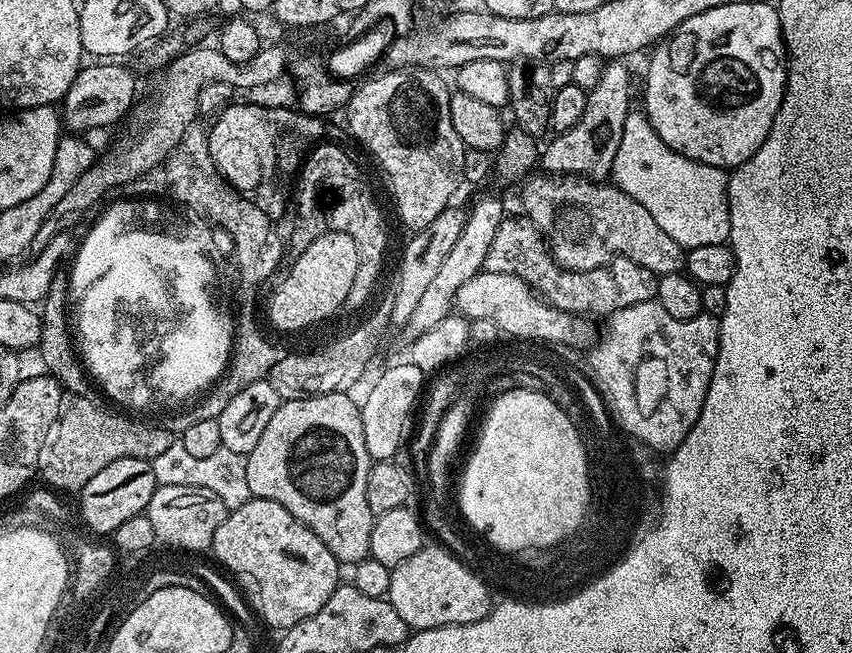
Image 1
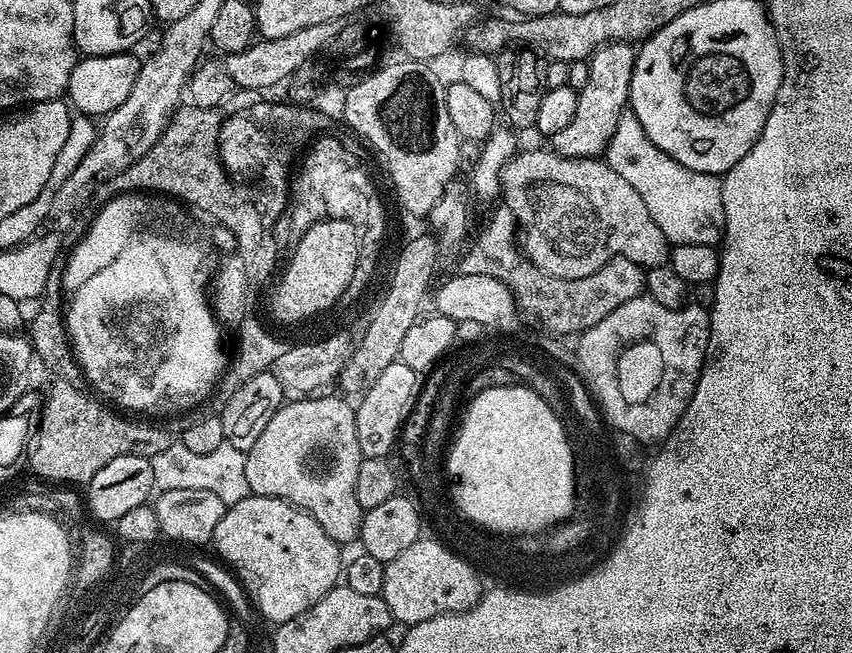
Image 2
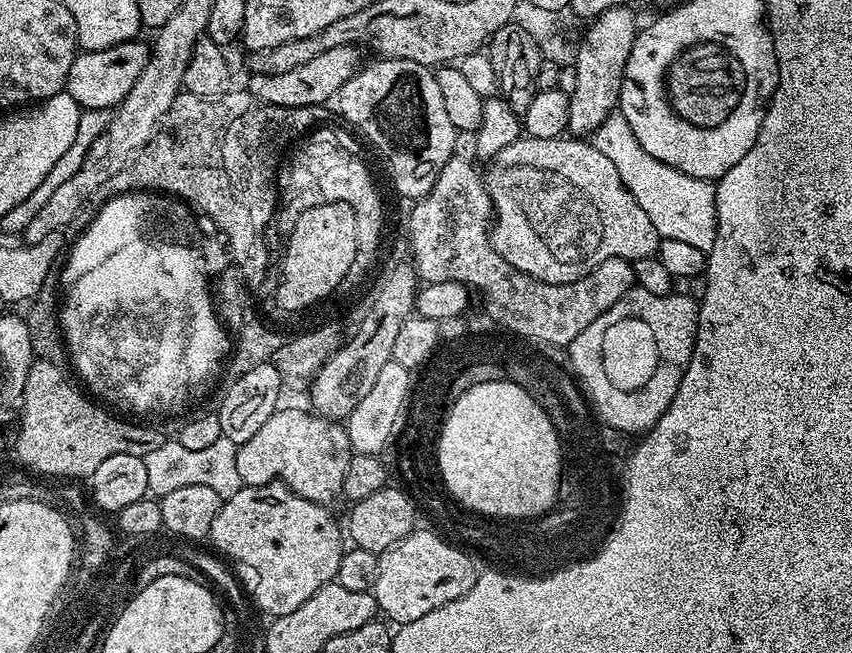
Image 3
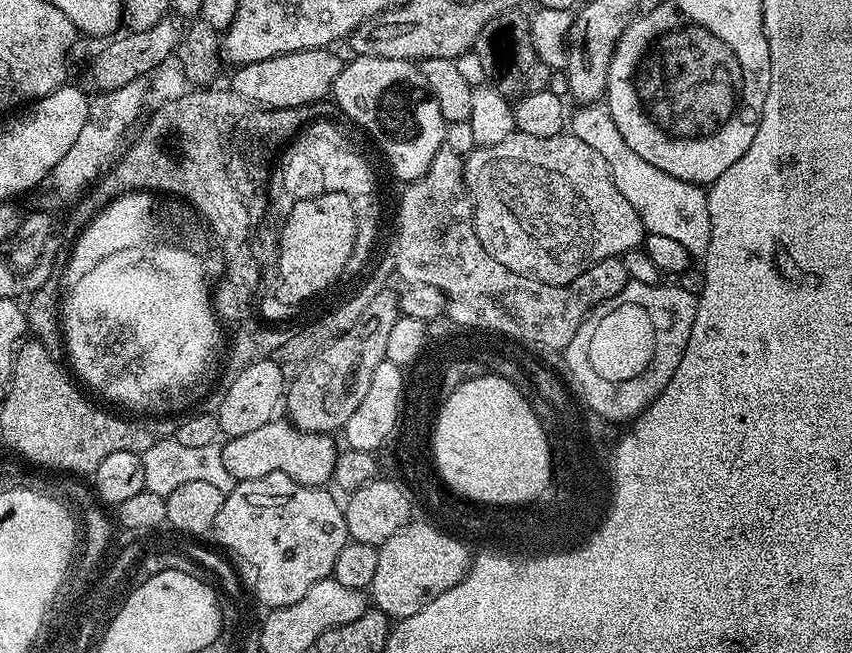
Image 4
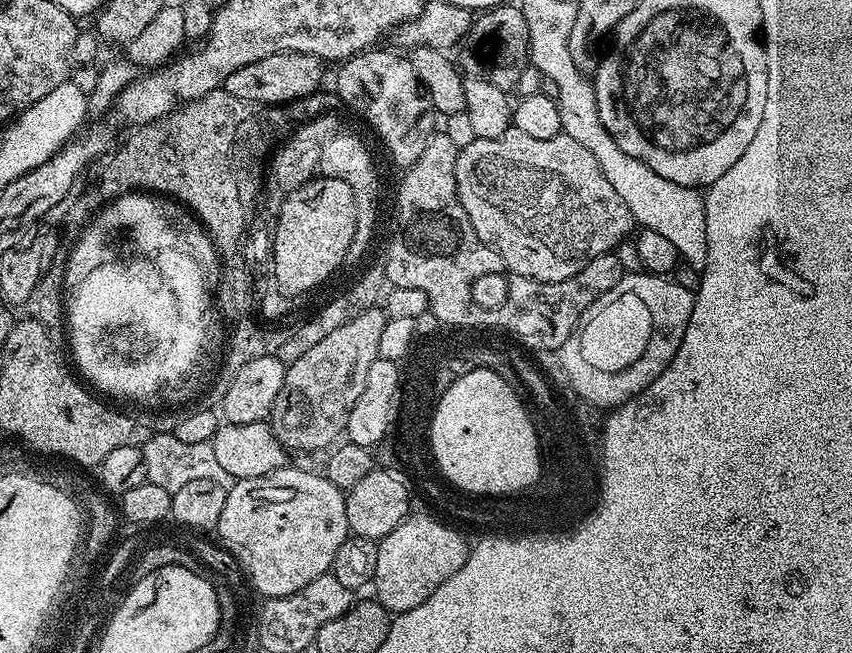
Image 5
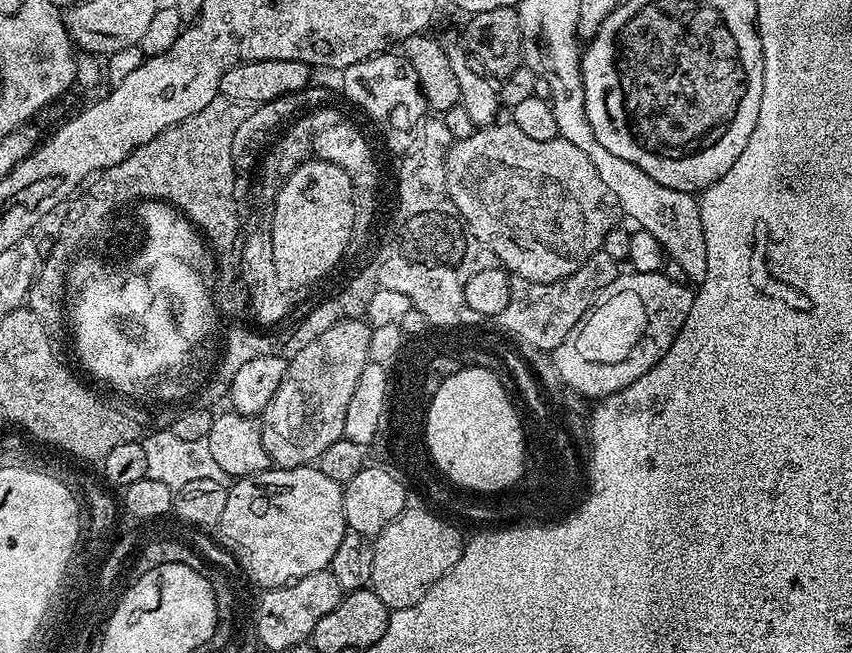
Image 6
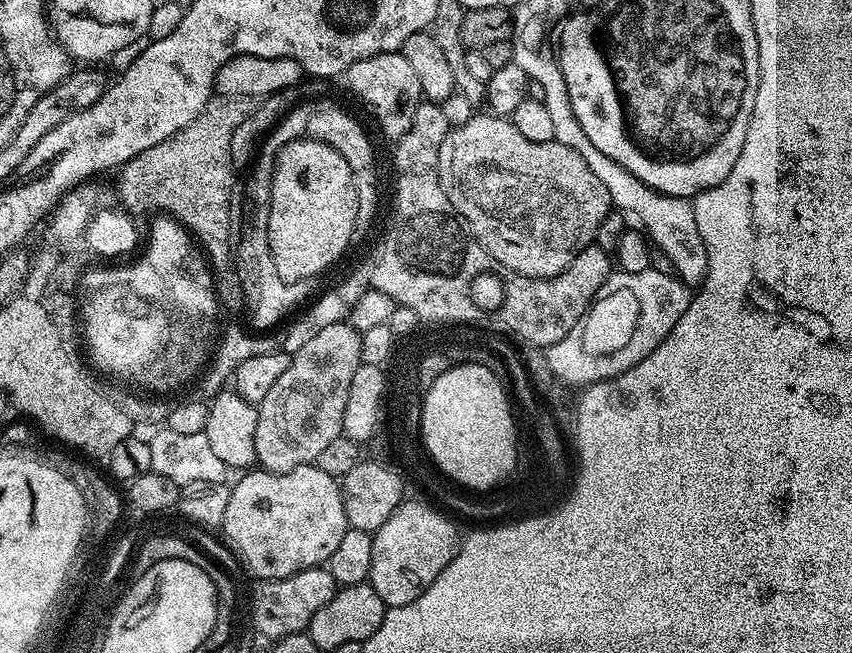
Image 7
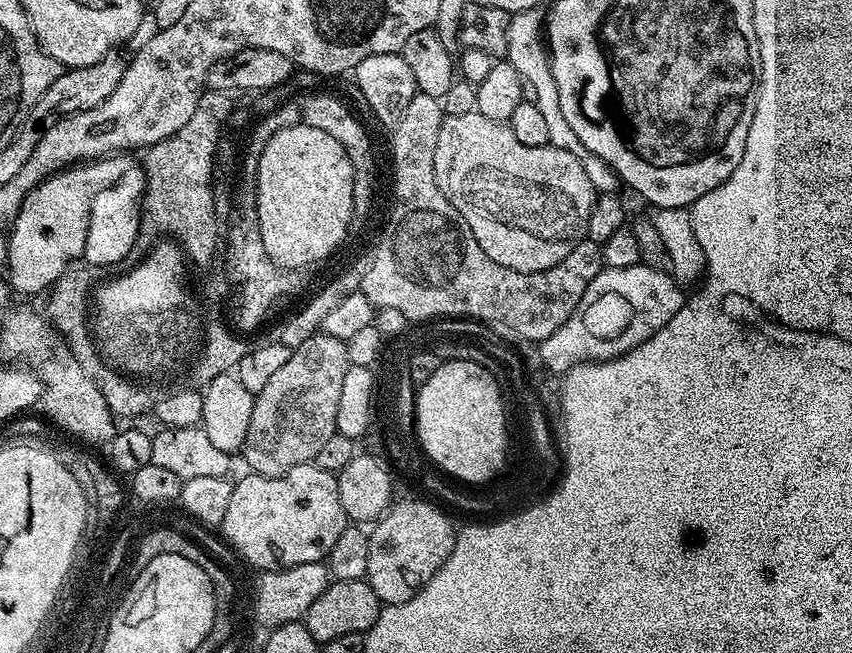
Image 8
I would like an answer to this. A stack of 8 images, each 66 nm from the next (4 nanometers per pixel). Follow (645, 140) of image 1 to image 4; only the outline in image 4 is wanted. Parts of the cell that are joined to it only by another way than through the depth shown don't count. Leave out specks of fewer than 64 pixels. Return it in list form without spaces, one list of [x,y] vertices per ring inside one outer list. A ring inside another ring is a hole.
[[[603,103],[584,104],[570,116],[571,135],[577,136],[586,146],[598,150],[602,158],[606,158],[606,166],[610,166],[610,174],[614,186],[638,210],[638,218],[642,218],[644,231],[648,234],[662,234],[665,238],[675,238],[686,246],[688,253],[694,258],[703,257],[710,246],[710,210],[708,194],[701,185],[682,182],[682,178],[674,178],[666,174],[666,170],[658,170],[658,166],[650,166],[643,158],[638,158],[630,146],[626,146],[626,138],[618,134],[618,126],[610,118],[607,107]]]

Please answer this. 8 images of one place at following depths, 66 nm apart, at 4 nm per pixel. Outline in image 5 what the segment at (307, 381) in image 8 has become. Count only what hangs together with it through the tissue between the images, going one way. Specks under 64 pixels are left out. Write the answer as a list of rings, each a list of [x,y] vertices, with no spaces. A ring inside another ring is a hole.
[[[379,307],[367,308],[285,367],[282,390],[274,409],[276,438],[285,449],[316,452],[335,445],[345,435],[350,410],[354,410],[354,402],[358,402],[366,386],[370,365],[379,357],[378,342],[382,342],[385,323],[385,313]]]

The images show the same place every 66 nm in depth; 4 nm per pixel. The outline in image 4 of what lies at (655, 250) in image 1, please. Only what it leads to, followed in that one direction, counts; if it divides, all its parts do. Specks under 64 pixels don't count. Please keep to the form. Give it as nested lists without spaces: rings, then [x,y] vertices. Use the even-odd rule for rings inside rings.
[[[515,131],[510,138],[498,142],[498,146],[475,147],[464,157],[464,184],[470,193],[473,225],[476,227],[478,240],[487,254],[504,266],[513,277],[528,276],[531,280],[547,284],[569,284],[590,265],[602,262],[602,258],[623,257],[624,253],[641,247],[646,239],[642,218],[638,218],[638,210],[634,210],[634,206],[630,206],[630,202],[626,202],[626,198],[622,198],[618,186],[614,186],[610,166],[606,166],[606,158],[602,158],[602,154],[598,154],[598,150],[586,146],[586,142],[582,142],[577,136],[571,134],[561,134],[554,138],[534,138],[531,134]]]

